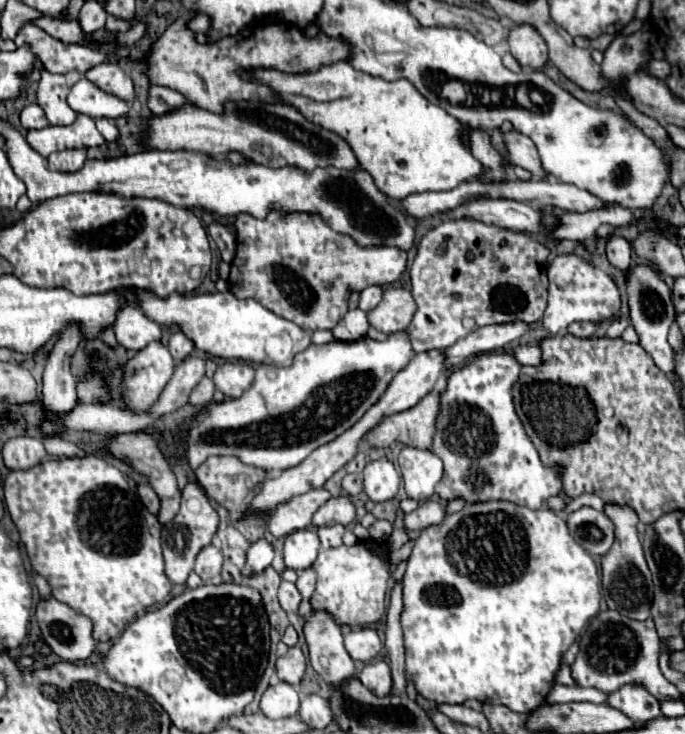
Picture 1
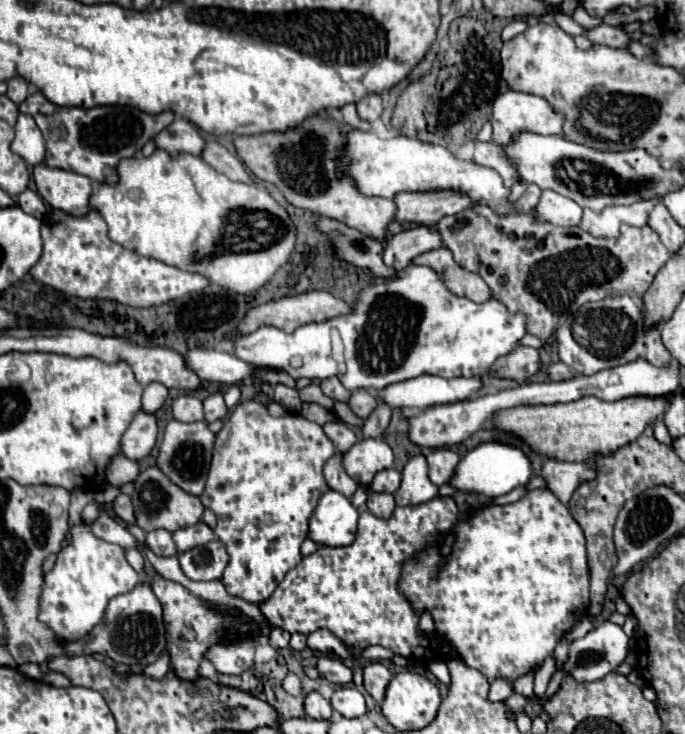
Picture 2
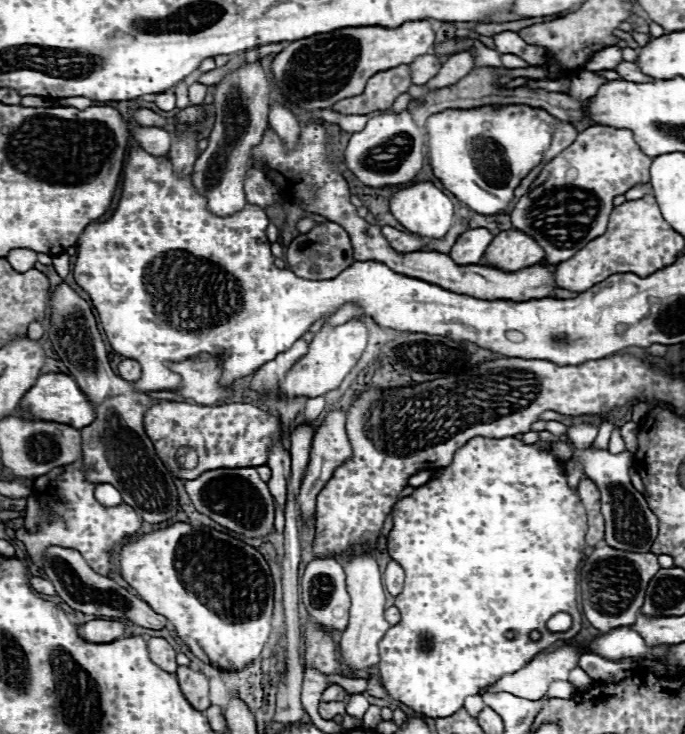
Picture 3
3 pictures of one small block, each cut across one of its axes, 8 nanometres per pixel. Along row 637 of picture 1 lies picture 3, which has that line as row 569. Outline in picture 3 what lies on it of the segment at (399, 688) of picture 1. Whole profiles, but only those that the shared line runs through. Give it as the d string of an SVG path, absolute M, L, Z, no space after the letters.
M390 562L388 568L384 570L384 584L392 596L398 596L404 586L404 570L400 564Z

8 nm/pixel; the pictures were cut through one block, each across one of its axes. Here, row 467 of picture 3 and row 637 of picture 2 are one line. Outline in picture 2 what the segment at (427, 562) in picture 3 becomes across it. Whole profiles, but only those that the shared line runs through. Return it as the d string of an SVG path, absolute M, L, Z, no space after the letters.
M530 490L524 498L520 498L514 504L506 504L506 506L488 506L482 508L478 512L474 512L468 522L458 522L454 528L458 540L454 544L452 554L442 560L438 554L438 546L428 548L424 554L420 554L420 558L408 560L402 568L402 578L400 578L400 590L404 592L404 596L412 602L412 606L422 612L424 608L428 608L434 616L434 624L436 624L436 632L446 636L452 646L458 652L458 658L470 666L480 670L490 682L498 676L504 676L508 680L516 680L518 676L526 674L534 664L542 664L546 656L550 656L554 652L554 646L558 644L558 640L570 632L570 628L578 622L578 618L584 618L590 606L588 600L588 564L586 564L586 540L584 540L584 532L578 526L578 522L572 518L572 514L568 512L568 508L550 492L550 490Z

